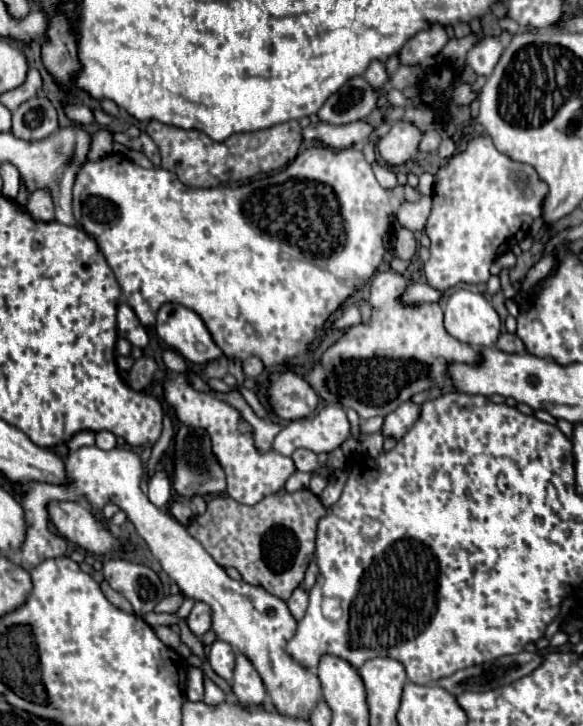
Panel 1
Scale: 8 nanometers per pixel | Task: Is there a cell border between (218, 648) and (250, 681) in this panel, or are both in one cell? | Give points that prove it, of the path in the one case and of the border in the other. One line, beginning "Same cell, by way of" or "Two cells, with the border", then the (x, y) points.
Two cells, with the border (230, 682), (233, 678), (233, 673), (236, 665), (236, 656), (238, 654)

